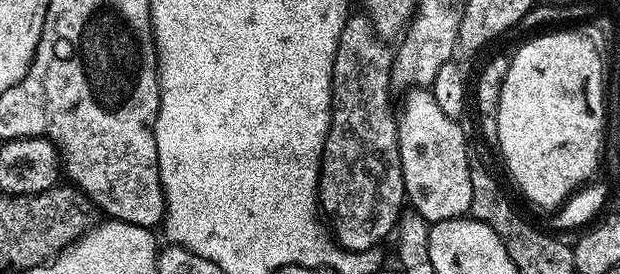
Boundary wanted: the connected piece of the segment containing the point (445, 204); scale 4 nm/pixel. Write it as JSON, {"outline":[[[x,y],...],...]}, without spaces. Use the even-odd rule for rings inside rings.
{"outline":[[[409,88],[404,91],[405,99],[399,102],[399,113],[397,114],[397,143],[399,144],[399,160],[403,168],[403,184],[405,185],[405,197],[408,205],[414,206],[416,217],[424,218],[426,222],[432,224],[434,222],[442,222],[443,220],[451,220],[452,218],[464,218],[469,214],[469,205],[471,204],[471,155],[469,156],[470,139],[465,136],[464,128],[460,121],[451,116],[447,116],[447,112],[443,112],[443,108],[439,108],[438,102],[435,100],[432,89],[429,88]]]}

